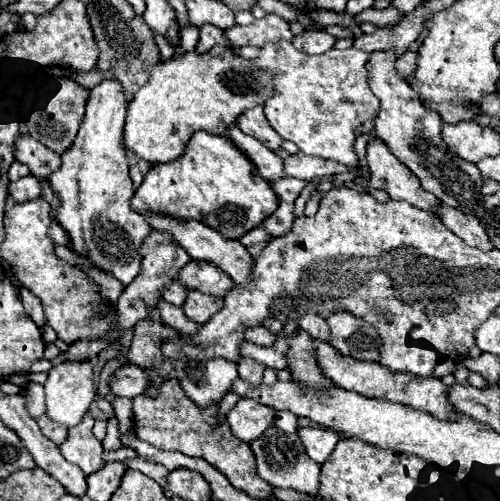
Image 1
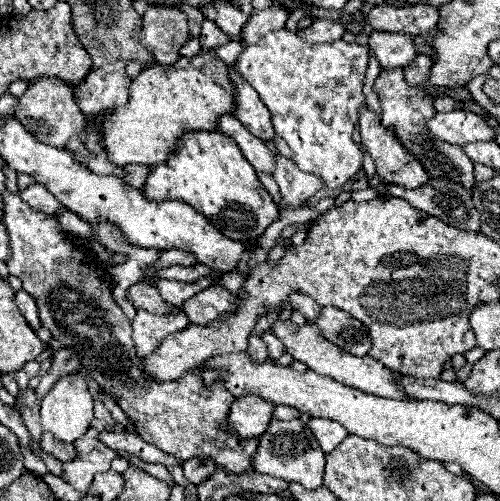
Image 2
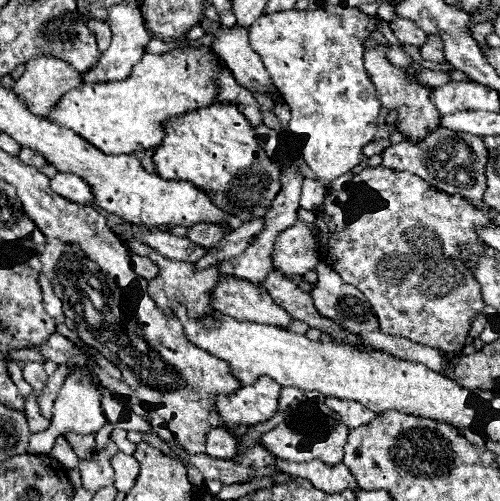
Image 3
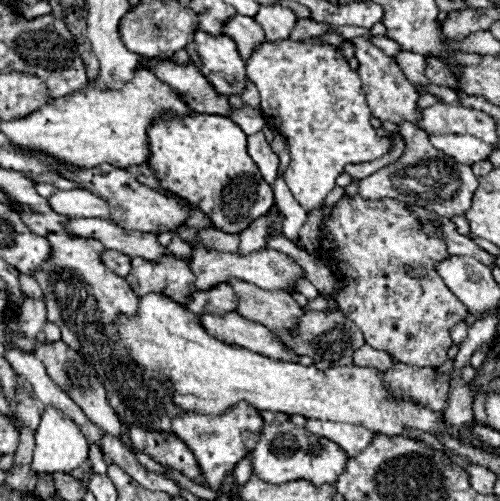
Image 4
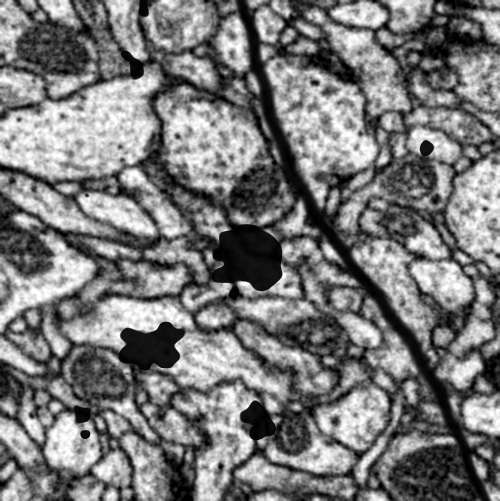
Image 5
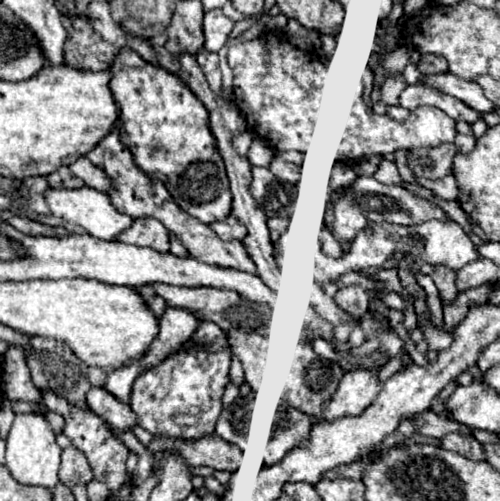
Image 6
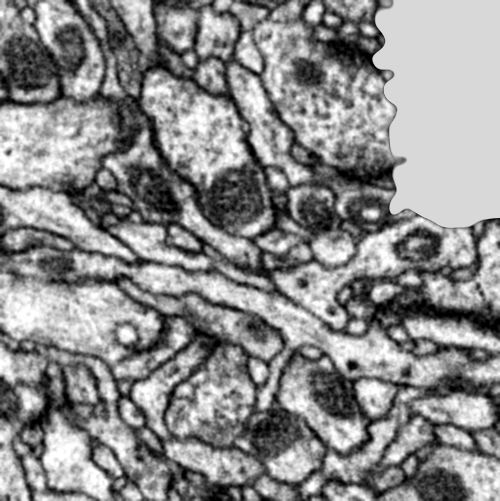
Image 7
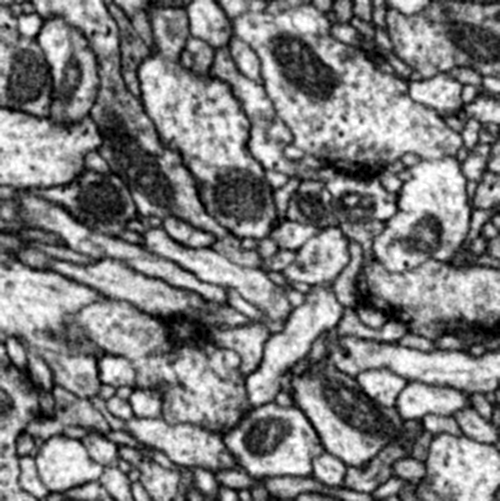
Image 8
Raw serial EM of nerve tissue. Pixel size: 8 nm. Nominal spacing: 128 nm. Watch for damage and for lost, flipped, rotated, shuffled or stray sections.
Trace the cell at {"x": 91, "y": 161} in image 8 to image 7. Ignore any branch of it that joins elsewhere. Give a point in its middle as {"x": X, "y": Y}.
{"x": 104, "y": 178}

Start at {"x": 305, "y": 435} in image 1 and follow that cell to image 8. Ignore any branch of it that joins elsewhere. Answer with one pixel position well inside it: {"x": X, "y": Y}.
{"x": 383, "y": 386}

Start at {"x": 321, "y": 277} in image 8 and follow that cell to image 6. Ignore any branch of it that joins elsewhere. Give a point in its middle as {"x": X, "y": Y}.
{"x": 349, "y": 219}

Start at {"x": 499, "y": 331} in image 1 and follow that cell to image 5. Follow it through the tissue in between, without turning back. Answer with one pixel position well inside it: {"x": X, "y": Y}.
{"x": 443, "y": 279}

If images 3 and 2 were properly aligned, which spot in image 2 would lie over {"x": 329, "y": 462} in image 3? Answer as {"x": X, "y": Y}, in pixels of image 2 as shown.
{"x": 310, "y": 482}

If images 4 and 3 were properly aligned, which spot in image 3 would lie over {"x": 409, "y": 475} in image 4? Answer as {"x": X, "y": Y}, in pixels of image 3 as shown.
{"x": 427, "y": 448}

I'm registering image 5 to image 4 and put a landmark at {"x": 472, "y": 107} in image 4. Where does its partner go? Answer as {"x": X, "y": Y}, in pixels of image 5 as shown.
{"x": 463, "y": 111}

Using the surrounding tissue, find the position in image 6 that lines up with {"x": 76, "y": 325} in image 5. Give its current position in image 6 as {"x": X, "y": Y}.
{"x": 29, "y": 306}

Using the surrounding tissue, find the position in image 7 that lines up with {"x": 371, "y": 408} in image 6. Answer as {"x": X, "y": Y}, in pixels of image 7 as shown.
{"x": 381, "y": 418}

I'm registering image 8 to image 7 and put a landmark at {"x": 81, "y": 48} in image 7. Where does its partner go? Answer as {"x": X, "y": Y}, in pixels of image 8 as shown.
{"x": 82, "y": 51}

